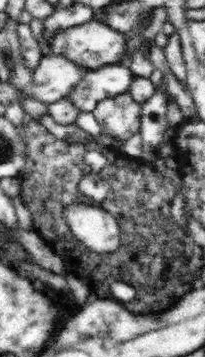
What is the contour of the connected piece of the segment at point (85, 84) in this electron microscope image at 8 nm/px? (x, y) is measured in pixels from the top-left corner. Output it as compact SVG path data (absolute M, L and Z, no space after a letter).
M106 65L88 70L67 97L80 114L91 113L100 101L129 93L135 75L128 66Z

